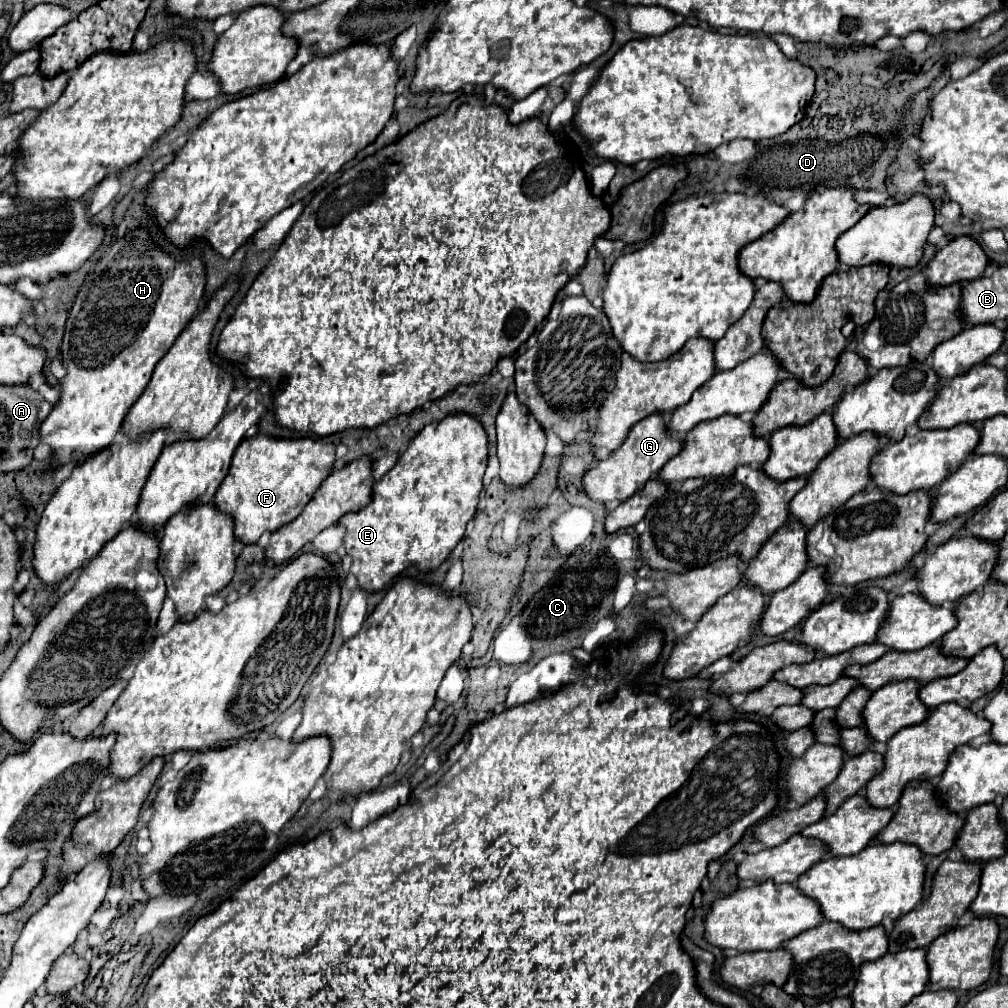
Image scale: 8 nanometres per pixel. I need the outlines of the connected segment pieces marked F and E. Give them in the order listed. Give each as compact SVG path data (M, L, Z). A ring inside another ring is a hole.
M266 434L250 436L236 448L230 472L220 484L214 504L222 512L232 512L236 538L246 544L254 544L262 532L278 530L304 510L318 486L330 476L334 462L334 442L318 442L312 438L274 438Z
M464 412L448 414L440 422L428 424L410 442L408 450L398 458L396 466L374 484L374 498L358 512L350 512L340 518L346 526L344 550L352 556L350 574L358 578L358 584L366 592L382 590L392 578L404 572L410 564L416 564L422 572L438 568L456 548L458 540L466 532L466 524L474 518L480 492L484 488L484 472L488 466L488 436L478 416Z

